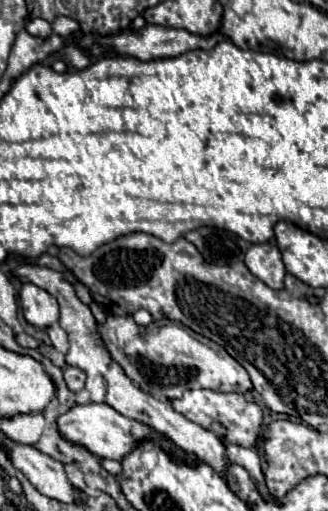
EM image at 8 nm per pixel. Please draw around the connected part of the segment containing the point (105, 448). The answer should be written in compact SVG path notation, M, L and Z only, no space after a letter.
M107 403L73 405L67 413L59 415L57 427L59 427L61 435L63 435L67 441L85 447L85 449L91 451L93 455L99 455L99 459L109 457L109 459L121 461L121 459L137 445L137 441L143 441L143 439L159 439L161 445L163 445L167 451L173 451L173 445L171 445L171 441L169 441L167 437L159 435L157 431L153 431L151 427L147 427L147 425L135 421L135 419L123 417L121 413L117 413L117 411L115 411L111 405L107 405Z

